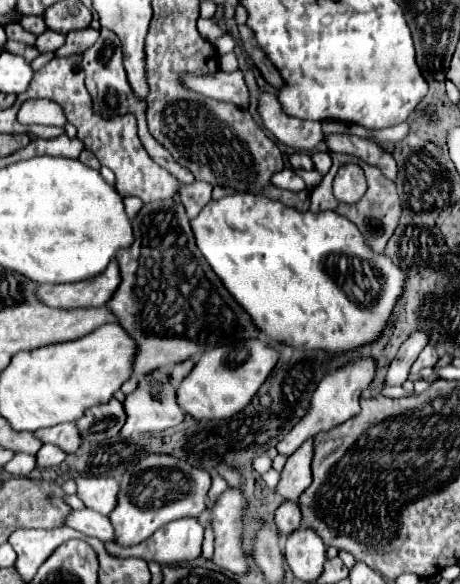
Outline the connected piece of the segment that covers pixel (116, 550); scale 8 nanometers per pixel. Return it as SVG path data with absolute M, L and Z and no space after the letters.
M180 519L158 529L146 543L138 547L118 547L116 543L104 543L112 557L140 557L144 561L156 561L160 565L176 565L180 561L192 561L202 553L204 529L196 519Z

